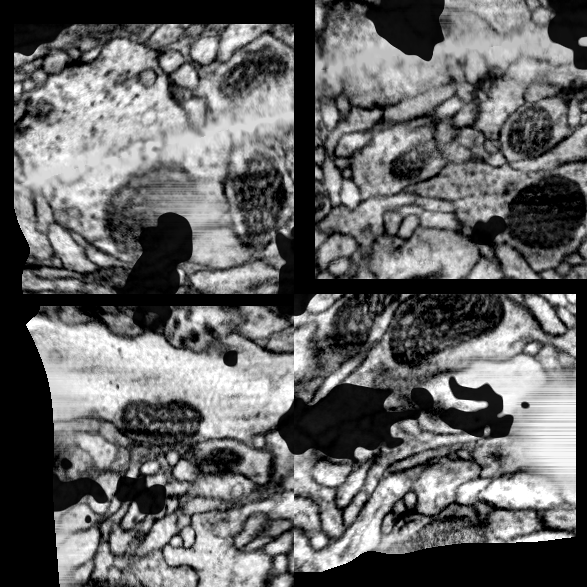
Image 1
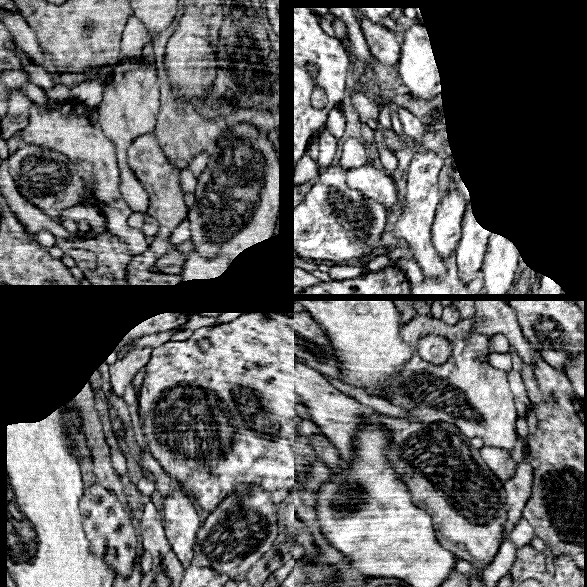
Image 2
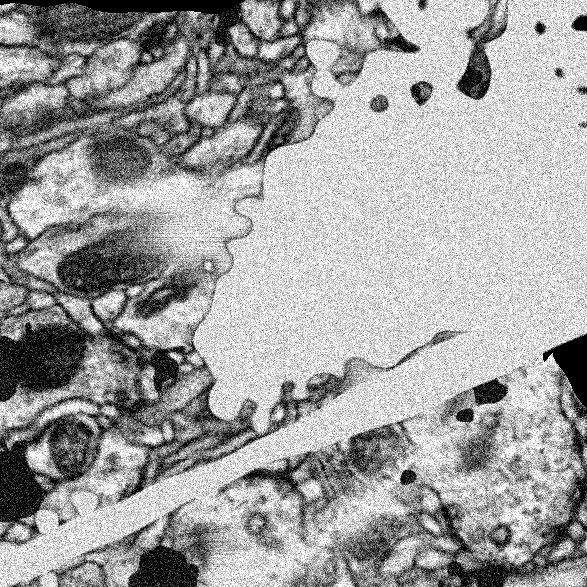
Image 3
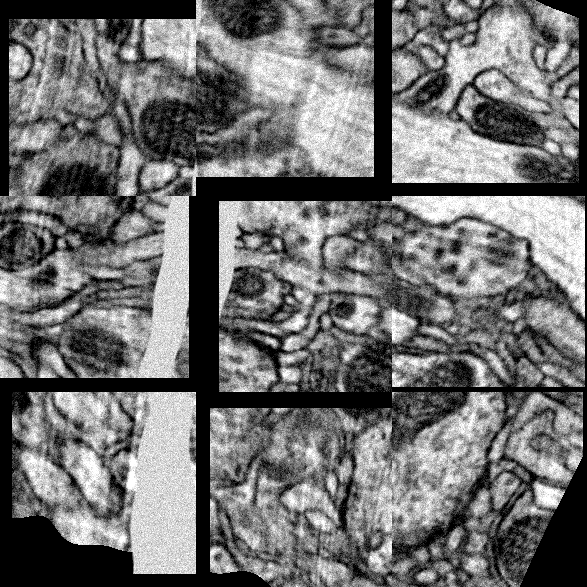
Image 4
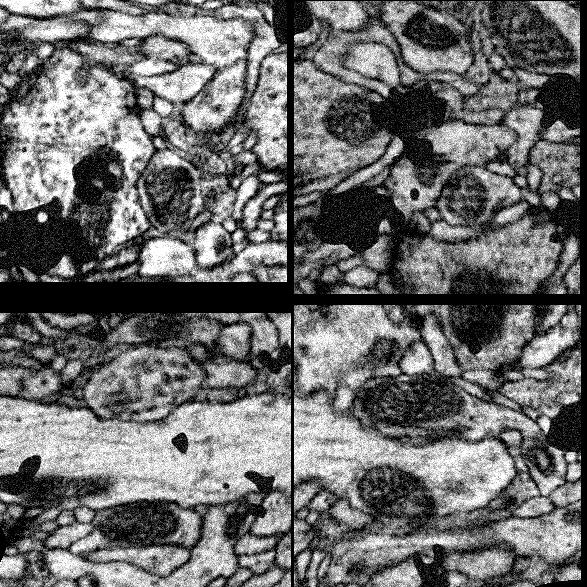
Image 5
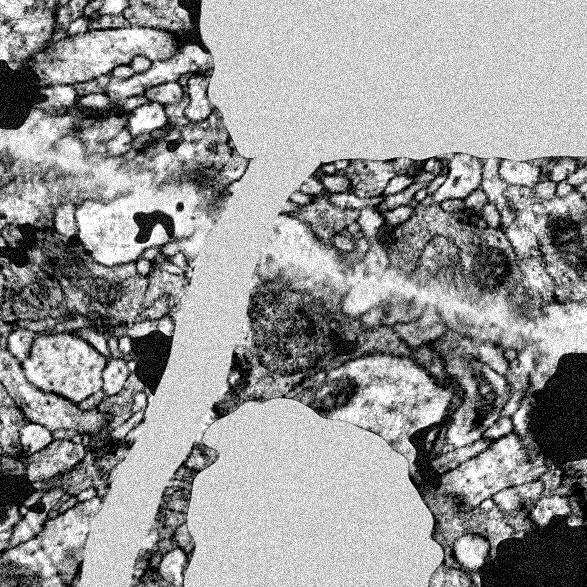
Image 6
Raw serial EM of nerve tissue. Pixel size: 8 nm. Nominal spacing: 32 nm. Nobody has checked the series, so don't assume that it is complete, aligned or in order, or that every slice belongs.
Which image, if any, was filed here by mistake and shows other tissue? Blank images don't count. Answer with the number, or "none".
6

